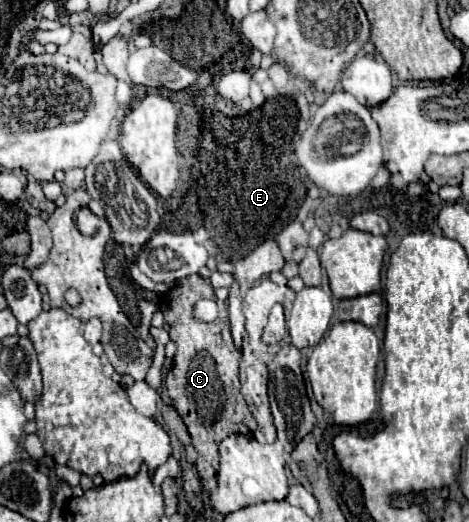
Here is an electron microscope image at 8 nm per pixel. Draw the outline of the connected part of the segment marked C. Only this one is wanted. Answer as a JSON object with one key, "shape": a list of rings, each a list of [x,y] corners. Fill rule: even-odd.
{"shape":[[[192,275],[182,279],[170,293],[174,297],[166,297],[160,303],[160,311],[164,313],[166,323],[170,325],[170,339],[176,343],[174,367],[166,375],[168,397],[174,407],[182,415],[192,443],[198,451],[196,469],[202,479],[212,479],[218,473],[218,445],[222,439],[230,435],[252,435],[256,431],[256,421],[240,393],[238,383],[238,363],[240,353],[234,347],[230,335],[230,323],[226,317],[220,317],[216,323],[198,323],[192,319],[192,305],[200,297],[214,297],[212,285],[202,277]]]}

